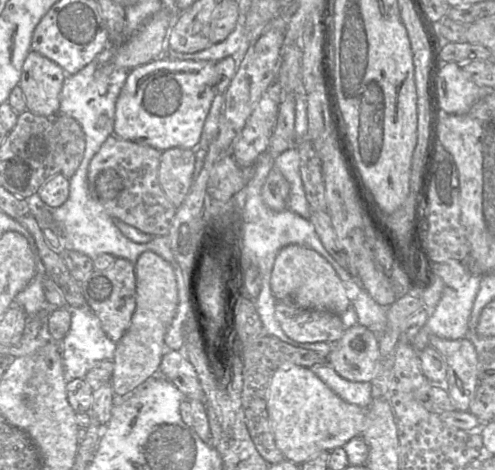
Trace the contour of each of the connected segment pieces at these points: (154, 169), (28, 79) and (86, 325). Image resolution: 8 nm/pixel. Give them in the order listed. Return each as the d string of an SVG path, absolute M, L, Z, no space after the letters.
M111 135L90 161L88 191L113 218L152 236L165 236L177 208L169 201L158 181L161 151Z
M31 50L27 55L19 86L30 112L50 116L59 113L64 70L47 57Z
M89 306L70 310L70 329L60 342L65 377L84 379L98 362L113 360L117 343L107 337Z

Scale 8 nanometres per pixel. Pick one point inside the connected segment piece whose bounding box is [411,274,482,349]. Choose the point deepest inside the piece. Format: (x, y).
(449, 320)

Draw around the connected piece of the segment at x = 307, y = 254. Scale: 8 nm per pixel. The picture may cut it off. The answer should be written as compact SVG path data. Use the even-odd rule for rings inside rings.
M296 244L283 247L276 255L273 265L270 287L277 302L287 302L302 309L323 310L342 315L350 306L346 288L333 267L316 251Z

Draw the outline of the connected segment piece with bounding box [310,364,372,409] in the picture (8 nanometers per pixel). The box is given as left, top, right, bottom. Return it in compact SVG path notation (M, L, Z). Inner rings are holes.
M329 364L310 367L335 394L347 403L367 409L372 401L371 382L351 382L339 376Z

